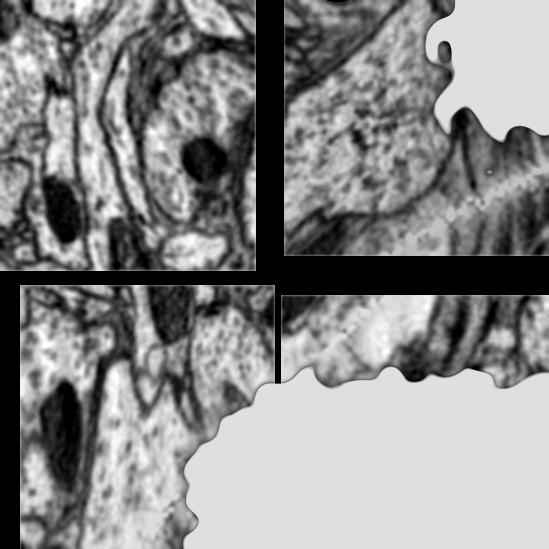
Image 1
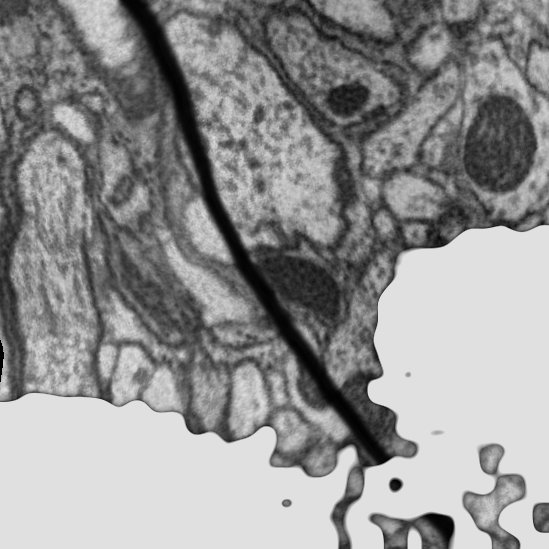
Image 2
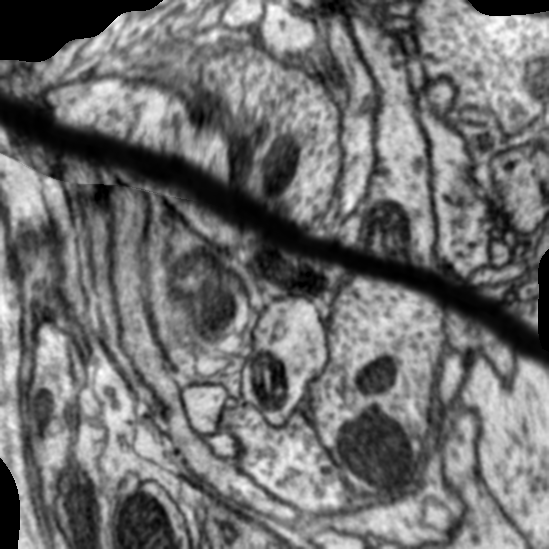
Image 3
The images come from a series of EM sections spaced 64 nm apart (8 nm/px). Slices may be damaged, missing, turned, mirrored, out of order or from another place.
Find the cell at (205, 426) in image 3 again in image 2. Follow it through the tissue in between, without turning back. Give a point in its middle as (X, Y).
(249, 416)

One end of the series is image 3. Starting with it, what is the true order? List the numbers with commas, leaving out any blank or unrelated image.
3, 1, 2

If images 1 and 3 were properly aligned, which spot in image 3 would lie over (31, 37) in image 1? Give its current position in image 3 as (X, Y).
(454, 7)

